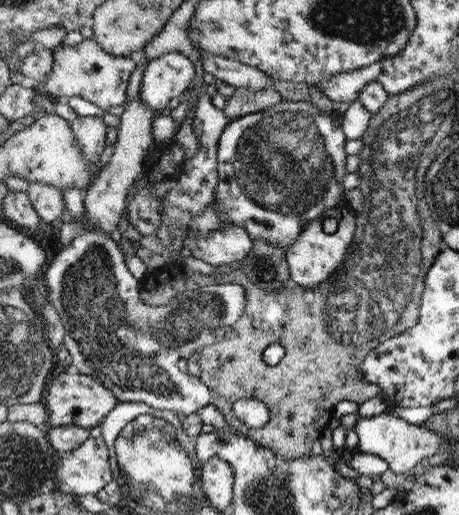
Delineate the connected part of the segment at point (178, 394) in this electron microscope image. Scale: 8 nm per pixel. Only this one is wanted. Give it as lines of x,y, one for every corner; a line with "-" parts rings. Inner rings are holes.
65,187
63,192
65,193
67,211
69,211
73,216
73,222
78,223
78,225
82,227
82,232
80,232
78,240
74,240
71,245
65,246
58,253
57,258
54,259
48,269
47,281
49,282
50,287
50,297
52,297
54,305
57,307
57,310
60,312
60,315
63,317
66,324
66,329
68,331
66,347
69,349
69,353
73,357
73,365
79,368
80,373
97,377
102,383
104,383
104,385
107,385
110,389
114,390
120,403
147,403
154,409
168,410
176,413
180,411
180,413
184,413
185,415
190,415
190,413
199,413
203,407
211,404
212,393
206,385
202,384
199,378
192,376
188,372
188,359
196,349
210,346
210,343
218,344
218,342
222,341
226,334
226,330
239,320
239,317
245,310
247,302
244,287
240,287
240,283
224,283
224,281
221,281
210,286
200,286
193,290
186,290
178,293
178,295
176,295
174,299
165,306
146,305
141,290
142,281
136,279
136,277
132,275
130,267
126,265
126,257
122,254
122,249
120,249
118,243
116,243
114,239
111,239
111,236
108,236
108,234
104,234
102,230
96,230
96,228
90,228
90,226
88,226
88,221
86,221
86,217
88,217
88,210
86,210
86,197
88,191
78,187

